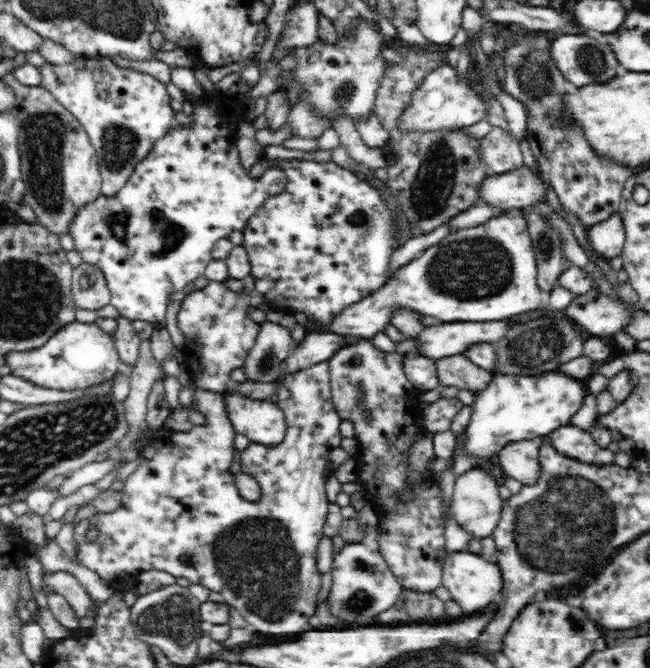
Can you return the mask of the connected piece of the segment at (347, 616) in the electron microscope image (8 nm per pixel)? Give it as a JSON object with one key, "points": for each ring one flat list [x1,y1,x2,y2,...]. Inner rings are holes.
{"points":[[345,543,334,555,330,573,332,586,328,609,334,617,344,620,344,624,372,626,374,622,368,620,396,604,404,589,396,575,388,568,381,553,378,550,370,550,362,543]]}

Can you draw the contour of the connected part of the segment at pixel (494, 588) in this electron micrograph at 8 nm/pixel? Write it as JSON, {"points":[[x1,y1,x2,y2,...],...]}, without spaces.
{"points":[[466,550,449,553,444,560,442,584,449,590,452,600,462,606,466,612,474,612,493,604,494,596,501,592,503,578,496,563]]}

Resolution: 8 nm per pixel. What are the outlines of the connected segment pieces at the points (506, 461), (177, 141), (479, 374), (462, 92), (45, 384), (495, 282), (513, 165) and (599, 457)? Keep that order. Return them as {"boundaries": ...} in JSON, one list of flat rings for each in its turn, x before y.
{"boundaries":[[[524,439,509,442,498,452,498,462,508,477,524,485,533,485,540,476,540,448,538,441]],[[212,90,208,92,205,103,194,103,193,107,195,109,194,114,190,116,190,126,171,126,168,132,153,144,151,151,144,157,144,160,136,164,126,184,115,195,106,196,101,194,92,202,80,207,69,224,69,234,74,240,75,250,80,253,84,263,93,264,104,273,111,292,111,304,118,309,121,317,125,317,132,322,136,320,146,321,156,327,163,324,165,313,168,312,168,304,172,304,172,293,184,290,184,287,188,286,190,282,194,282,196,278,200,278,205,274,207,264,212,260,211,252,214,243,222,238,228,239,231,232,241,231,248,220,256,214,256,210,266,200,266,196,276,196,276,194,284,192,284,186,286,186,284,169,270,167,264,171,260,178,253,179,240,163,240,155,238,155,238,147,236,147,236,130,238,130,239,123,248,121,244,116,244,99,222,95]],[[463,354,448,356,434,361,440,387,454,386,459,391,467,390,480,394,493,378,492,372,479,368]],[[443,64,429,72,424,82,414,90,412,102,404,108,405,112,399,119,400,131,439,131,442,129,453,129,456,127,466,128,487,119,487,104,484,96,470,86,468,80,460,78,455,67]],[[77,321,62,326,44,346,36,350,10,352,6,356,6,365,18,379,52,391,84,391,112,380,122,368,113,336,95,323,80,324]],[[524,212,516,216,506,214,489,218,472,228,458,229,445,236,440,242,430,246,408,264,400,266,392,277,376,292,360,302,344,308,330,327,319,333,370,339,383,332,392,321,394,308,408,308,410,312,424,317,440,318,446,322,494,322,508,320,534,310,542,304,544,291,538,287,537,264,532,241,527,231]],[[499,124,480,139,480,151,486,161,488,177,516,170,523,165,519,142]],[[564,425,552,431,548,437,555,450,569,458,596,465,609,465,615,461,614,452,600,447,587,429]]]}

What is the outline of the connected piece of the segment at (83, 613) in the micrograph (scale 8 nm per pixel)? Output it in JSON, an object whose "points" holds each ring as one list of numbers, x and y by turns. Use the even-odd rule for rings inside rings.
{"points":[[66,571,41,574,43,584,61,596,66,598,74,613,78,615,78,620,82,617,96,616,97,609,93,608,92,601,88,597,85,588,79,583,79,580]]}

